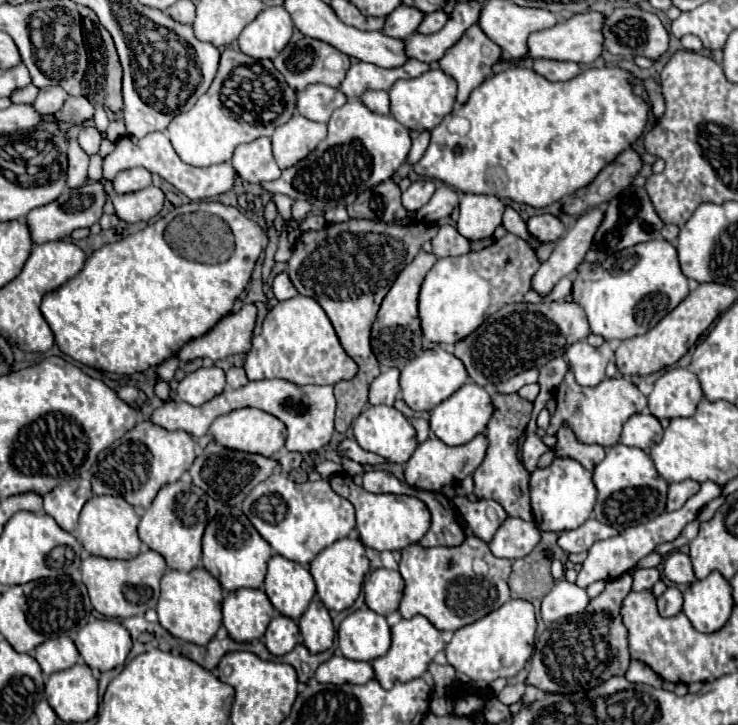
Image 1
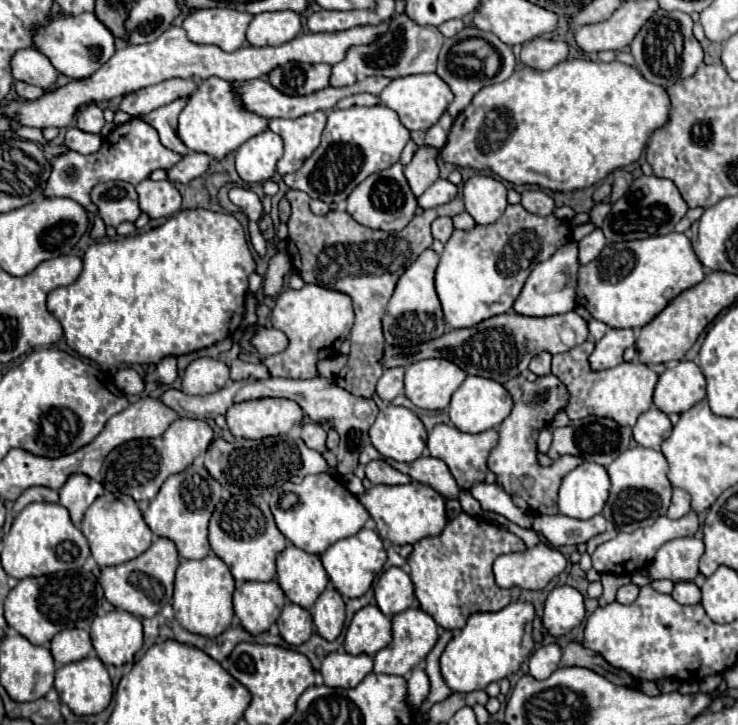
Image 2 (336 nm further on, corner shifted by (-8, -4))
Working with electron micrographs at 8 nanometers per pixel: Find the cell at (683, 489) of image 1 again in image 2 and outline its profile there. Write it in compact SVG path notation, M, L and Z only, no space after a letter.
M674 489L672 493L672 505L668 509L670 519L680 519L690 511L690 495L684 489Z

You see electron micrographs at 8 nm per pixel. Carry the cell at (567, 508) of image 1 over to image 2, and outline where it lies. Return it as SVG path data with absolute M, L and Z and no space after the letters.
M582 463L562 479L558 491L560 513L572 519L590 519L602 513L608 489L610 479L602 465Z

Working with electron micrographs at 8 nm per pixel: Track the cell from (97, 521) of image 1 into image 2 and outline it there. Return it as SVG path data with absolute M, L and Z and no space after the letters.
M106 493L98 497L86 511L82 519L82 533L88 539L92 557L100 567L108 565L120 565L126 563L138 555L142 555L150 543L152 543L152 531L144 523L142 513L132 497L126 497L122 493Z

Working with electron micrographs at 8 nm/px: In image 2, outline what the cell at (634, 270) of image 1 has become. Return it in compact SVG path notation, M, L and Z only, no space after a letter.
M670 233L662 237L648 237L642 241L606 245L604 251L594 261L580 267L576 301L584 309L588 309L594 319L606 323L612 329L640 329L648 325L658 313L662 313L674 297L678 297L688 287L698 285L702 279L704 279L704 267L694 255L688 237L684 233Z

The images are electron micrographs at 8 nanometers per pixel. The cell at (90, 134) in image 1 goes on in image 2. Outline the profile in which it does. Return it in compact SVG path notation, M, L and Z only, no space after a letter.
M86 105L78 113L78 129L86 133L100 133L104 127L104 115L98 105Z

